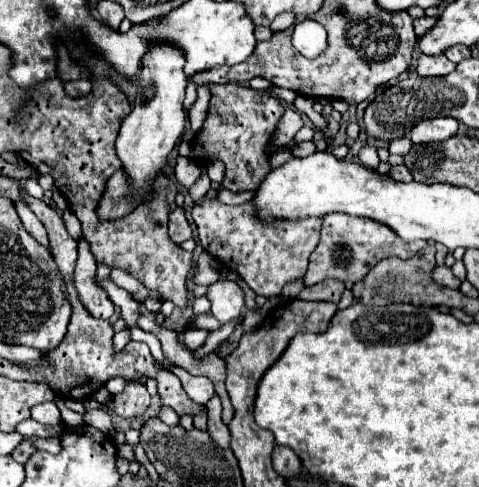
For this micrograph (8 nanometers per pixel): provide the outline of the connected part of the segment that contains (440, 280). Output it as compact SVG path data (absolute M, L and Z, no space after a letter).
M435 266L435 268L433 268L433 278L435 278L437 284L445 284L445 288L453 288L453 290L457 290L459 284L461 284L461 282L453 276L451 268L447 268L447 266Z

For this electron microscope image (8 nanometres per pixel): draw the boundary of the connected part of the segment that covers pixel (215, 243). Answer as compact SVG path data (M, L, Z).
M205 196L191 210L197 224L197 234L205 252L215 258L223 268L239 272L255 294L277 296L287 282L301 280L307 272L307 262L313 248L319 244L321 218L305 218L301 222L275 222L261 224L253 216L251 202L241 206L221 204L217 198Z

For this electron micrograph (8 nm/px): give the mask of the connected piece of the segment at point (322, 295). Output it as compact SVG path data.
M323 280L323 282L319 282L319 284L311 286L311 288L303 288L299 298L301 300L315 300L315 302L325 300L325 302L339 304L343 290L345 290L343 282L339 282L339 280Z

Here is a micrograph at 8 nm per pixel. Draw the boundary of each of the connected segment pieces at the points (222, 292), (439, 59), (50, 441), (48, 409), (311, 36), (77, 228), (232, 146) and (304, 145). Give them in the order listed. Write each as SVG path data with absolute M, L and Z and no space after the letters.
M217 280L207 290L211 300L211 314L221 322L227 324L239 316L243 316L245 308L245 294L237 282Z
M421 54L419 62L417 62L419 76L445 76L453 70L455 70L455 64L445 54L439 54L439 56Z
M23 436L23 440L29 440L37 450L47 450L51 454L57 454L61 450L59 438L39 438L39 436Z
M45 402L45 404L35 404L31 408L31 418L41 422L41 424L47 424L47 426L57 426L61 424L61 412L57 408L55 402Z
M303 20L295 24L293 30L293 46L308 59L319 56L319 52L327 50L327 32L315 20Z
M67 209L63 212L63 220L65 227L69 235L78 240L82 236L82 226L78 218L71 212L70 209Z
M211 84L209 114L207 114L201 134L193 142L193 160L197 164L201 164L203 160L219 158L221 162L225 162L223 186L231 192L245 192L245 190L253 192L259 186L259 182L263 180L263 176L267 176L267 172L271 170L271 154L273 154L271 140L275 136L275 130L277 130L277 124L279 124L283 112L285 112L283 104L275 96L269 96L265 92L247 88L241 84Z
M309 140L309 142L297 142L295 146L293 146L293 154L297 156L297 158L303 158L303 156L309 156L309 154L313 154L317 148L315 148L315 142L313 140Z

